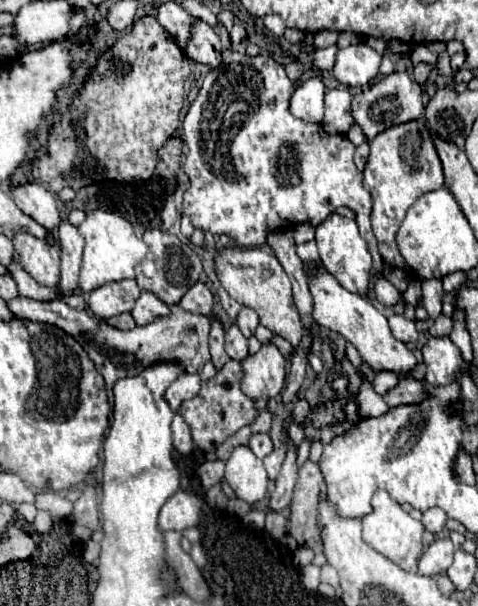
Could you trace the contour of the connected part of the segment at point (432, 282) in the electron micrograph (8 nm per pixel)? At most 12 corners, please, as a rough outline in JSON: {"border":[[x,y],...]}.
{"border":[[441,279],[422,282],[423,307],[428,319],[415,322],[428,331],[442,313]]}

